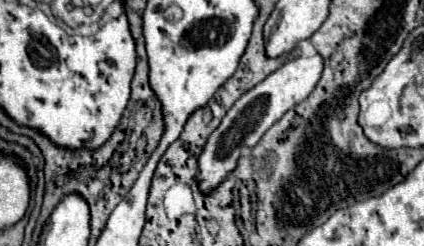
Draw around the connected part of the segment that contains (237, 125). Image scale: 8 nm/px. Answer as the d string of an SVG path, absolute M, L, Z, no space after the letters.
M319 54L311 56L311 58L293 58L287 60L281 68L277 68L275 72L271 72L263 82L259 82L255 88L251 88L249 92L245 92L235 104L233 108L225 114L225 118L221 120L219 128L209 136L207 146L203 150L203 154L199 156L199 188L203 192L209 192L211 188L215 188L237 164L237 158L241 156L241 152L249 146L253 148L261 136L293 106L297 106L299 102L303 102L313 88L317 86L319 78L323 72L323 58Z

